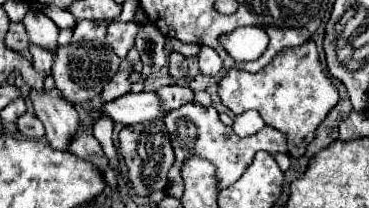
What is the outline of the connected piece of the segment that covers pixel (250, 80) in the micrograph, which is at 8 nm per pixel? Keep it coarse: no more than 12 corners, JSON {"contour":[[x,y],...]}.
{"contour":[[313,40],[257,74],[219,80],[233,114],[257,110],[301,156],[339,100]]}

